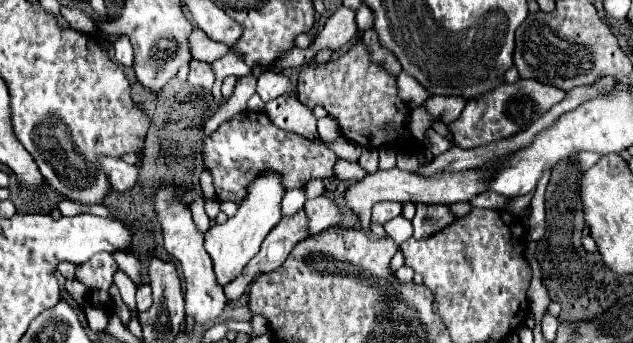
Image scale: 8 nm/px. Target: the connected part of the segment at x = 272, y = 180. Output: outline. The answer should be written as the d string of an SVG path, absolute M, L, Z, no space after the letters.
M274 172L262 174L254 180L254 184L250 184L248 188L248 196L246 200L240 204L238 214L234 218L228 218L222 226L212 226L206 232L206 242L204 248L210 254L212 262L214 262L214 274L220 286L226 286L228 282L232 282L242 270L244 266L250 262L250 258L254 258L260 250L262 240L268 236L268 232L280 222L280 200L284 196L284 188L280 182L280 176Z

